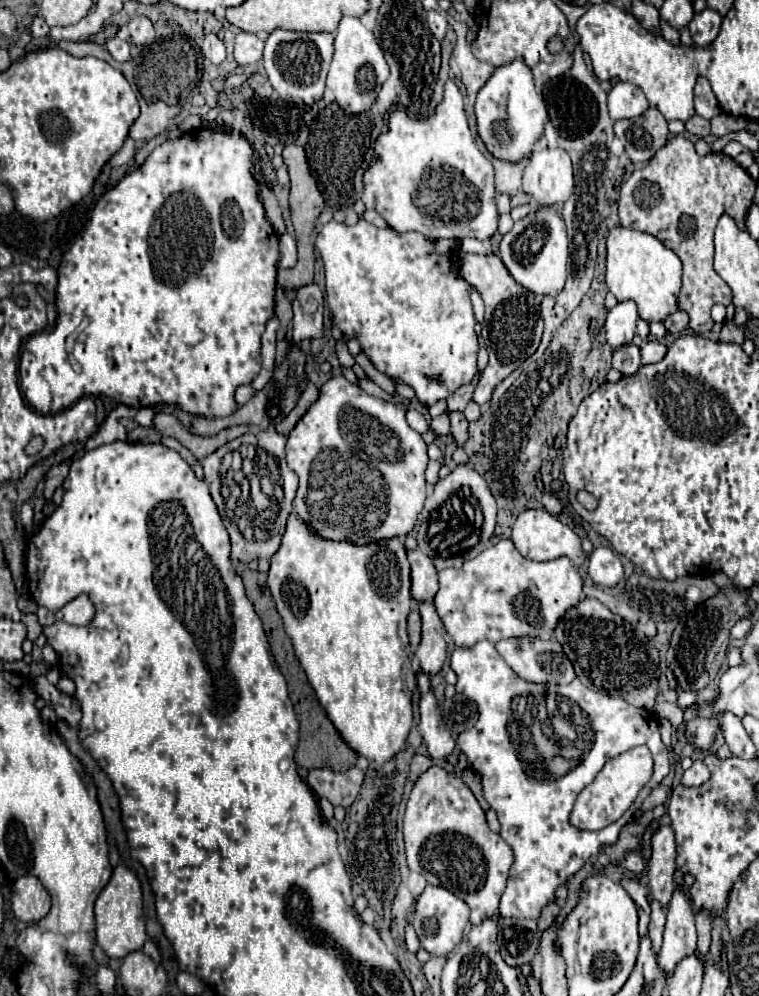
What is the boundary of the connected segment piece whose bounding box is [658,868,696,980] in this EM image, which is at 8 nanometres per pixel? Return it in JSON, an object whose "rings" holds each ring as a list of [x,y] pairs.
{"rings":[[[676,868],[674,872],[676,890],[668,904],[664,944],[658,954],[658,964],[662,964],[662,970],[666,972],[668,980],[672,978],[678,960],[682,960],[682,956],[692,956],[696,950],[694,910],[692,910],[690,898],[686,896],[686,886],[682,878],[684,878],[684,872],[678,872]]]}

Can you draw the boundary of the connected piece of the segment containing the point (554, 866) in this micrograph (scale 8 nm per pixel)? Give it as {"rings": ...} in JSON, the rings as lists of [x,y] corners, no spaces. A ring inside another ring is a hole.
{"rings":[[[482,640],[470,648],[456,648],[450,656],[450,664],[458,676],[456,692],[474,700],[480,714],[476,726],[458,736],[458,748],[482,776],[484,798],[496,810],[502,824],[500,836],[514,852],[514,864],[508,874],[508,886],[502,894],[498,916],[538,918],[540,910],[554,900],[554,890],[574,876],[586,860],[596,856],[602,846],[614,844],[620,828],[640,810],[648,792],[668,776],[670,764],[666,746],[660,740],[658,720],[654,714],[634,708],[626,700],[618,700],[618,696],[598,694],[586,688],[580,680],[568,686],[554,684],[550,708],[548,686],[522,680],[506,666],[490,640]],[[514,696],[522,696],[518,708],[512,704]],[[554,718],[566,720],[576,732],[576,738],[560,738],[552,728]],[[534,724],[540,724],[540,728]],[[528,740],[536,744],[538,752],[528,752]],[[642,744],[650,748],[654,758],[650,786],[644,786],[628,812],[610,826],[596,832],[572,828],[568,816],[574,800],[594,780],[606,760]]]}

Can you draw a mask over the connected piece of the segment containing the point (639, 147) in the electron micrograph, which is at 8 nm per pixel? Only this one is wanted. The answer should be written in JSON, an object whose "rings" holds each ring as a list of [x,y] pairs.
{"rings":[[[648,108],[642,116],[630,120],[618,120],[614,124],[614,134],[626,148],[626,154],[634,164],[648,162],[656,150],[660,150],[668,140],[668,122],[656,110]]]}

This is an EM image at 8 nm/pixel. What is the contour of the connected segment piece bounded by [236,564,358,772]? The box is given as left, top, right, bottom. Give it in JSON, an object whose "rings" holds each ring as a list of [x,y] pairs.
{"rings":[[[238,564],[238,574],[242,576],[244,580],[244,586],[246,586],[246,594],[250,598],[250,602],[254,604],[254,610],[256,614],[262,618],[262,624],[264,624],[264,630],[266,630],[266,636],[268,636],[268,642],[270,642],[270,648],[272,648],[272,654],[274,654],[274,660],[276,660],[276,666],[280,668],[280,672],[284,674],[286,678],[286,684],[288,684],[288,690],[290,690],[290,700],[294,704],[294,710],[296,710],[296,718],[300,722],[300,742],[298,742],[298,748],[296,748],[296,762],[304,768],[330,768],[330,770],[336,770],[336,772],[342,772],[342,770],[348,770],[356,764],[356,758],[358,754],[344,742],[344,738],[340,736],[340,732],[336,730],[336,726],[330,722],[330,718],[326,716],[326,712],[322,710],[298,658],[294,656],[294,648],[292,648],[292,640],[288,638],[288,634],[284,632],[284,624],[282,624],[282,618],[276,610],[276,604],[270,596],[270,590],[266,586],[266,574],[264,572],[258,572],[258,570],[250,570],[246,564]]]}

